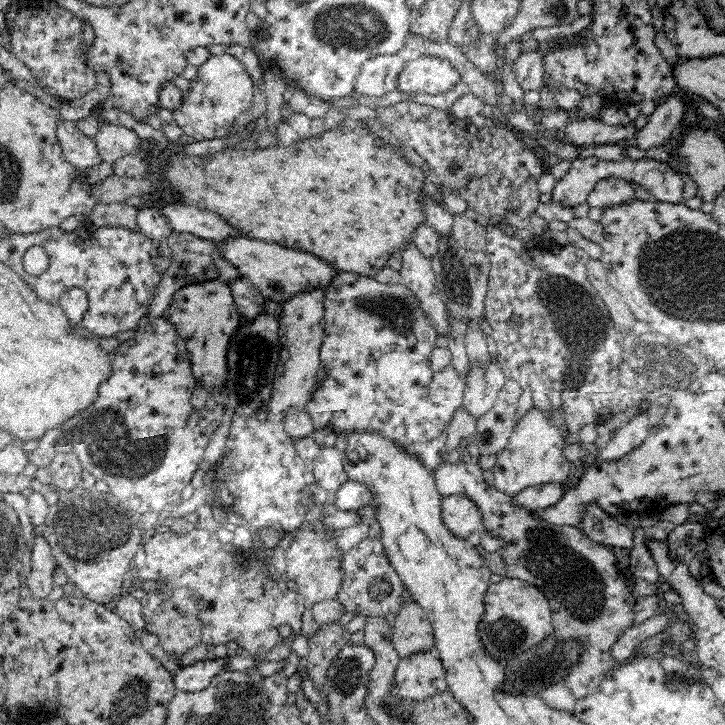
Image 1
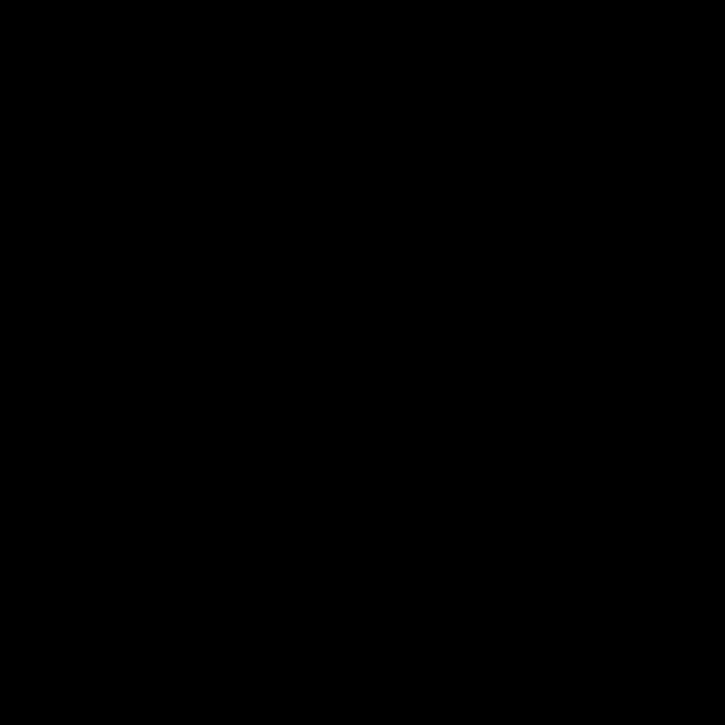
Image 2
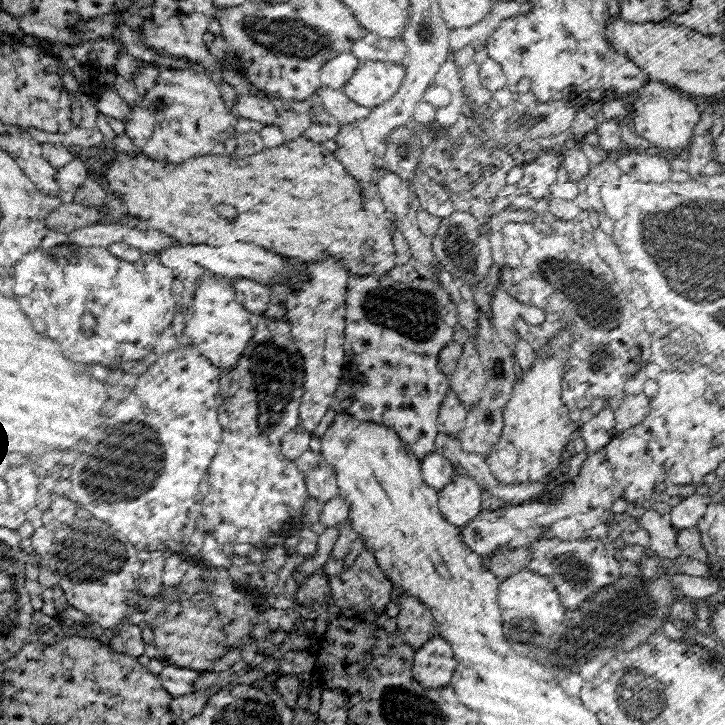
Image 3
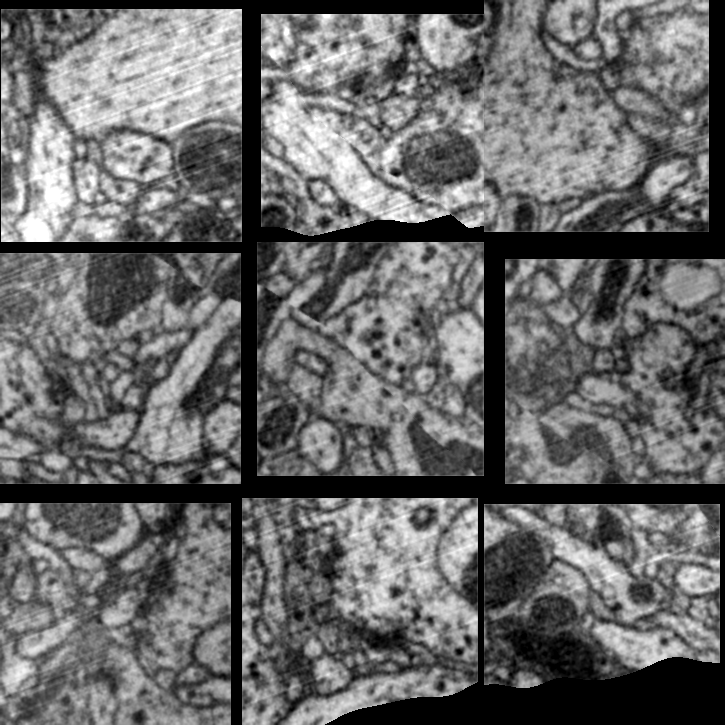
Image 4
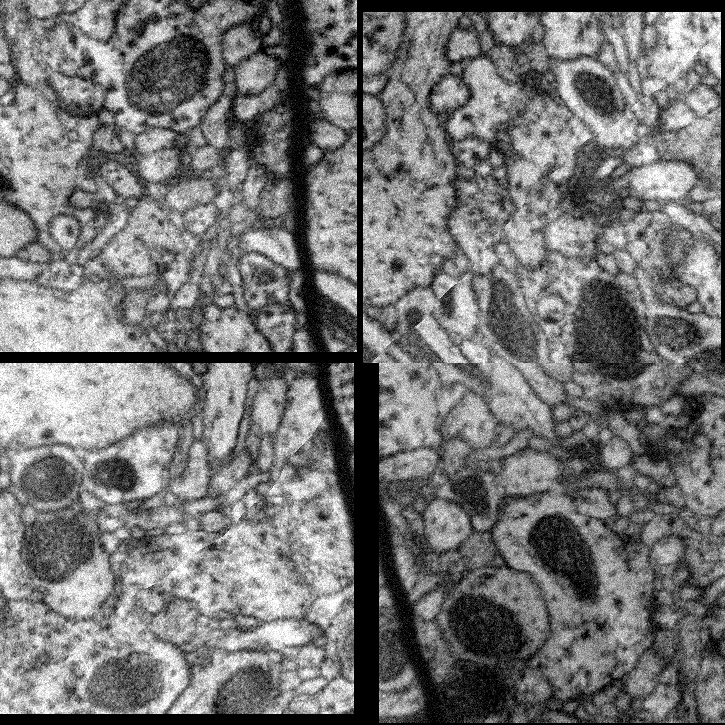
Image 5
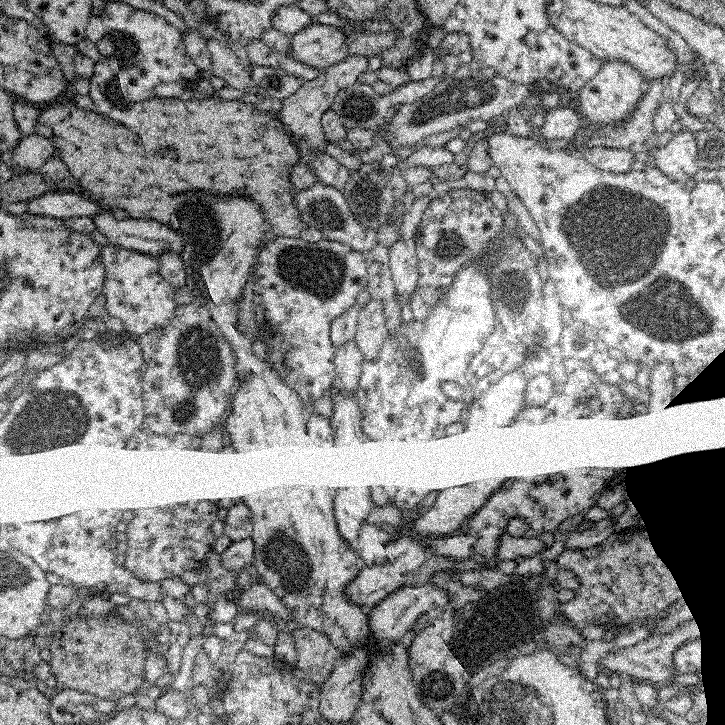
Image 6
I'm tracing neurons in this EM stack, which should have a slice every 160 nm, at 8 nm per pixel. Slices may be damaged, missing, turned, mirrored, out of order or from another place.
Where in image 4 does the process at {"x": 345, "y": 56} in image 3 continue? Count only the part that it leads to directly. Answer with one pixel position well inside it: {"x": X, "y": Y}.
{"x": 571, "y": 18}

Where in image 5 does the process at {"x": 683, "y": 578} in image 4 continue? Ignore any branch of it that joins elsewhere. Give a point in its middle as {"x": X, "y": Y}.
{"x": 275, "y": 635}

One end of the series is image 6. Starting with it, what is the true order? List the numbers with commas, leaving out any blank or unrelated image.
6, 3, 1, 5, 4

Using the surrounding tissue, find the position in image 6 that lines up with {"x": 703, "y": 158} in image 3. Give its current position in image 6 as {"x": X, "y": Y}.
{"x": 656, "y": 151}

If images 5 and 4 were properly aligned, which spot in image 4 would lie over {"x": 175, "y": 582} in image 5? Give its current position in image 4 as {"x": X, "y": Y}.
{"x": 391, "y": 58}

